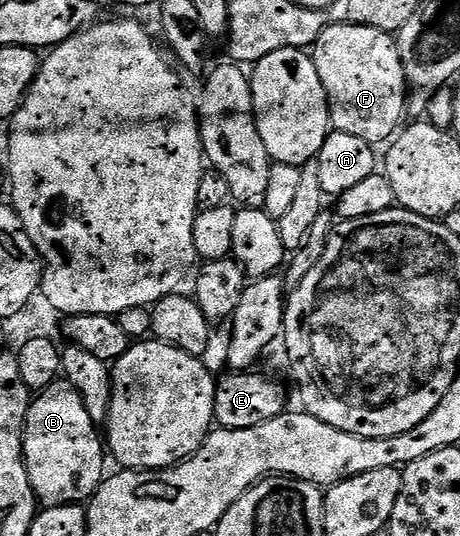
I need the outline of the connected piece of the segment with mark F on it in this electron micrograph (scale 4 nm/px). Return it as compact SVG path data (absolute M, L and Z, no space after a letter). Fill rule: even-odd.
M329 23L312 44L310 54L314 69L318 69L318 77L322 77L322 89L326 89L328 114L332 116L335 130L362 137L362 141L373 145L379 145L383 139L391 140L401 130L403 119L406 119L408 82L398 45L389 32L353 23Z

